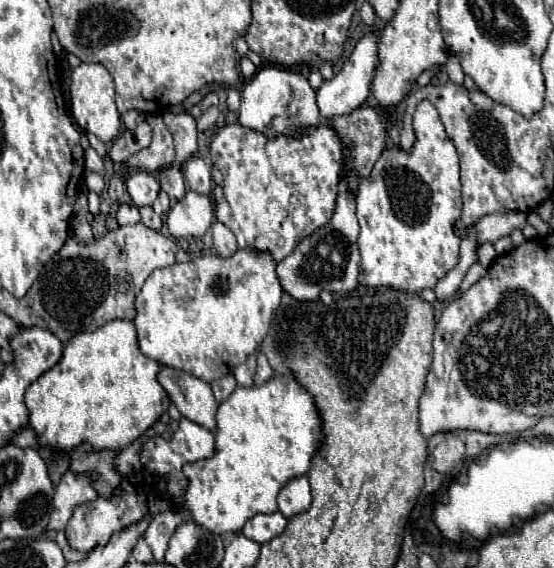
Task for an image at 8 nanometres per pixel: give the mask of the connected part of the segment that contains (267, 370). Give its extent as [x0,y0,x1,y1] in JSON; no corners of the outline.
[255,352,273,384]

